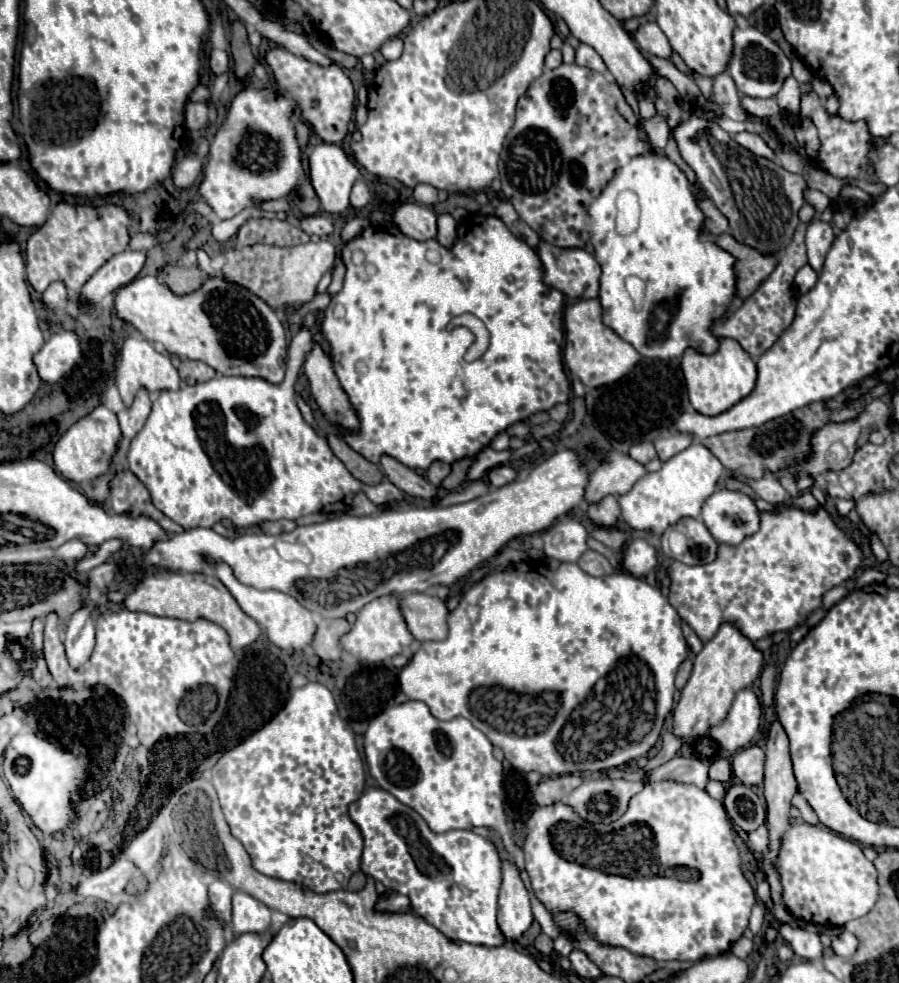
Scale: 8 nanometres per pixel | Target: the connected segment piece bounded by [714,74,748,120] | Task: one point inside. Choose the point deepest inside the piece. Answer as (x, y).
(724, 93)

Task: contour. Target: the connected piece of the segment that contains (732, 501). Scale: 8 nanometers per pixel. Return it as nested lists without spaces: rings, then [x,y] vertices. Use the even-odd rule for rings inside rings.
[[[716,490],[712,496],[702,506],[702,522],[710,530],[710,534],[724,544],[740,544],[746,536],[752,536],[760,528],[760,512],[754,504],[752,498],[748,498],[742,492],[732,492],[732,490]]]

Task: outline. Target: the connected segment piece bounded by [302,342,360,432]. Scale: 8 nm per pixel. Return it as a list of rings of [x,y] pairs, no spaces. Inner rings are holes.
[[[314,342],[314,348],[308,354],[302,372],[308,376],[312,396],[318,402],[326,420],[332,426],[340,426],[348,432],[356,432],[360,428],[360,420],[348,400],[348,394],[342,390],[338,382],[330,356],[324,354],[318,342]]]

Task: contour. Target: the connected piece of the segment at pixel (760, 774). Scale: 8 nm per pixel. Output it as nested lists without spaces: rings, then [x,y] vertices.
[[[750,746],[740,750],[732,760],[734,776],[746,786],[760,786],[764,780],[764,750]]]

